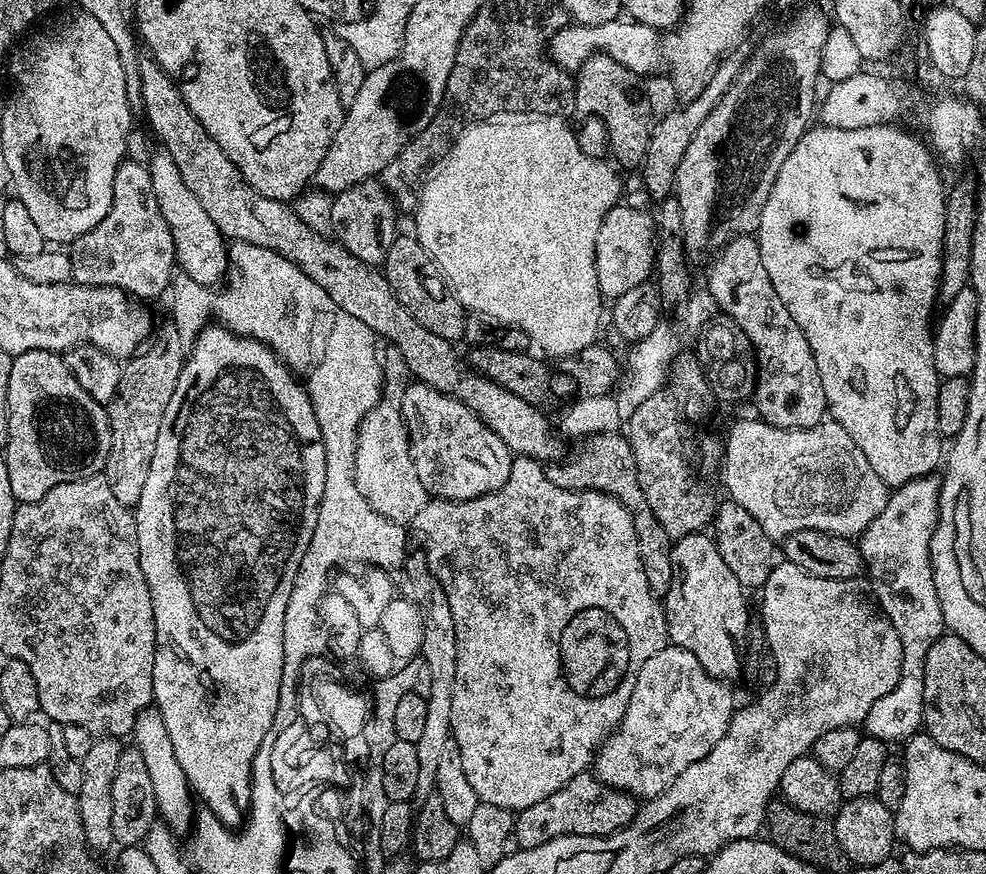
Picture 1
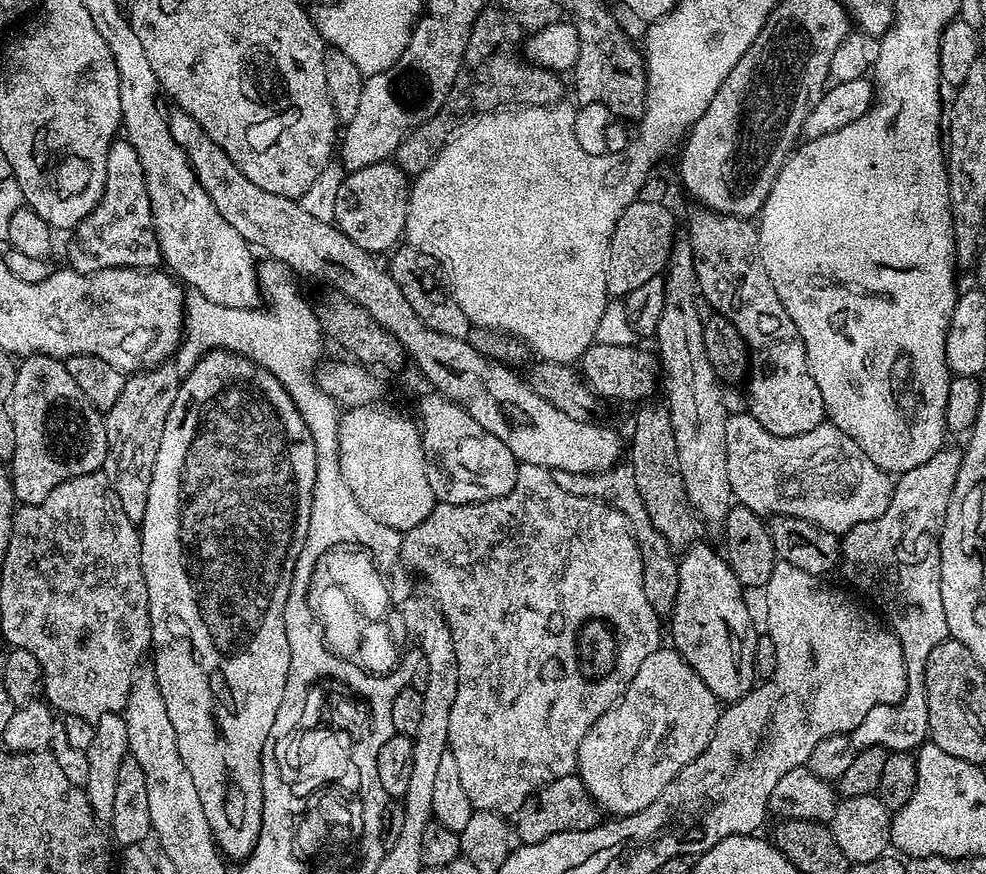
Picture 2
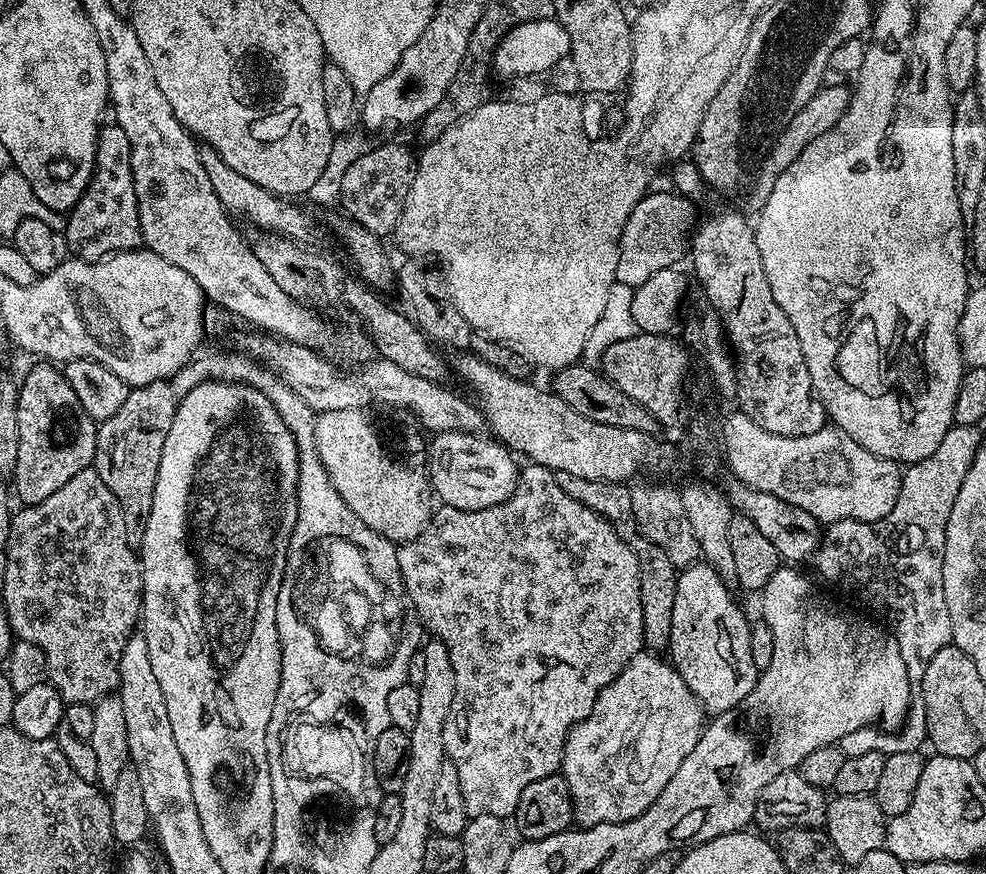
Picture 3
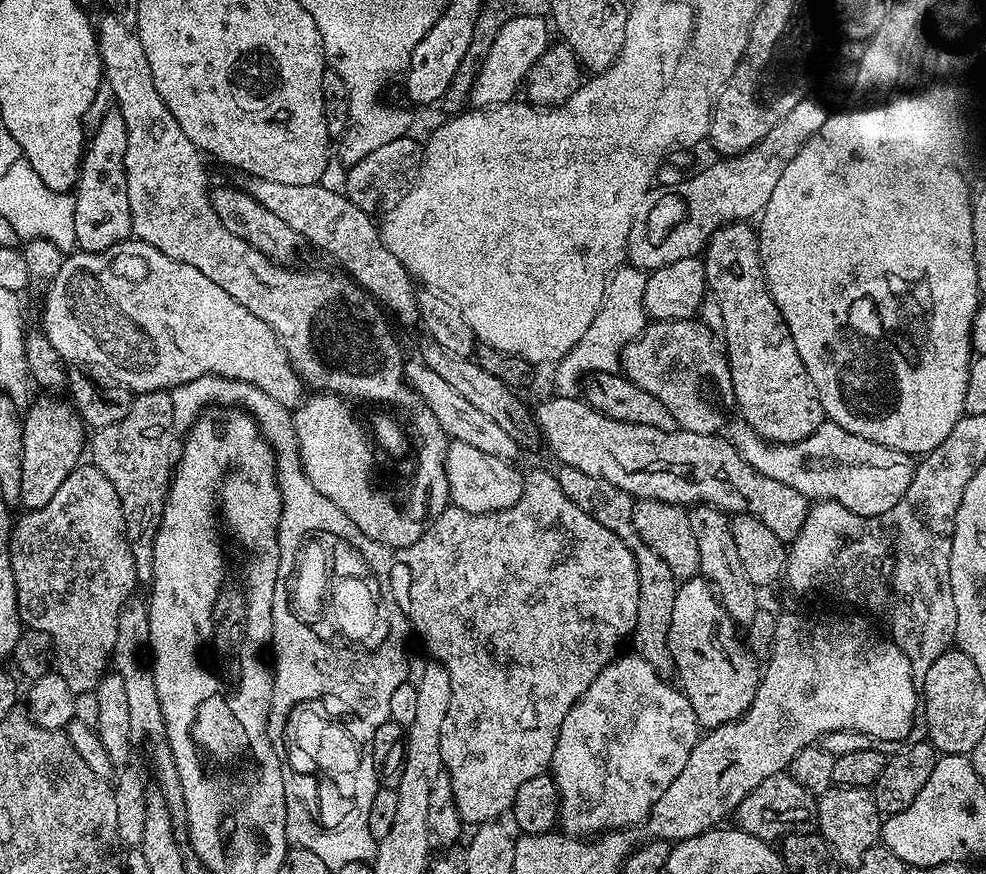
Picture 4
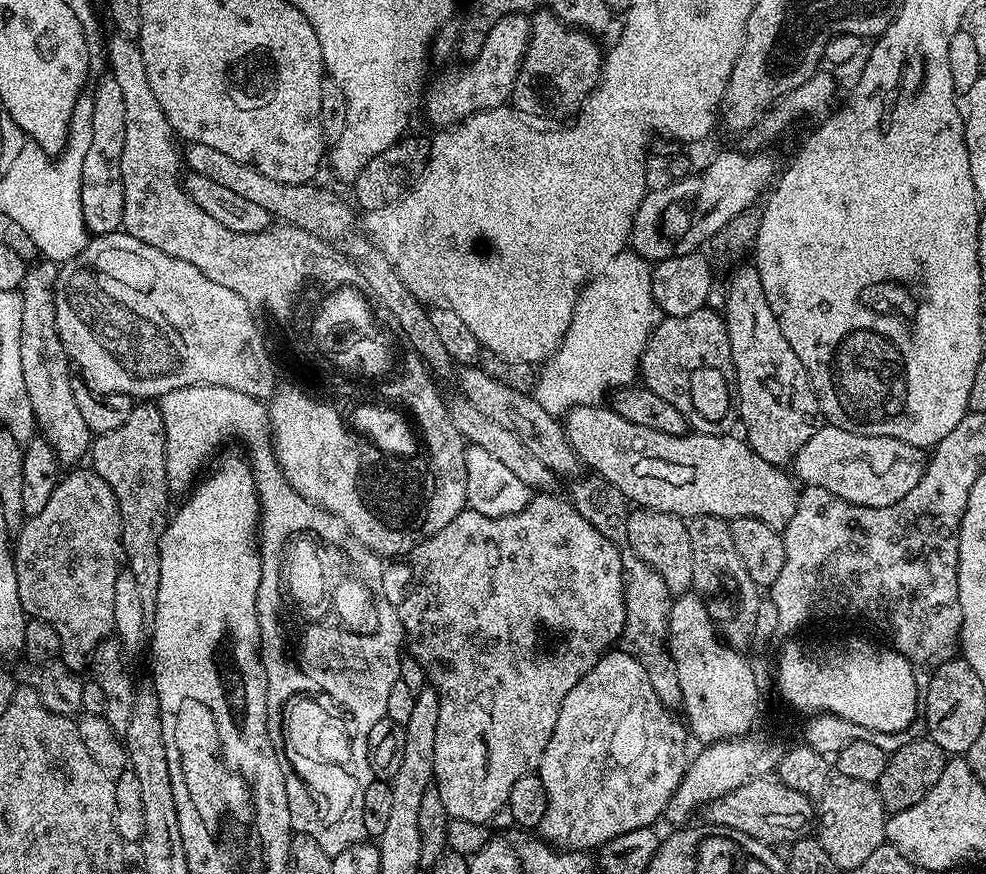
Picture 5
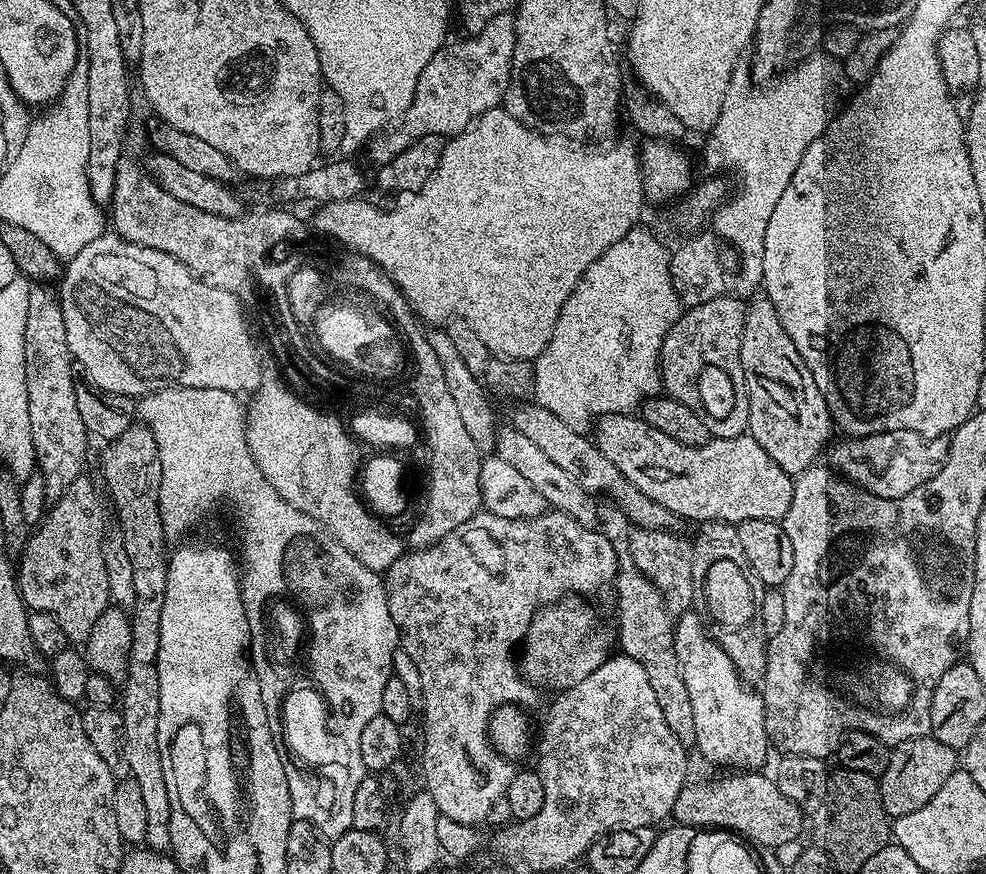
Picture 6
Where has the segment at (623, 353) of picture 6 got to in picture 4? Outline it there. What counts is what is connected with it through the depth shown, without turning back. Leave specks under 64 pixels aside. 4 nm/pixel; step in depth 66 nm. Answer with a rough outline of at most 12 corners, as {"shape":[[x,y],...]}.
{"shape":[[621,266],[578,346],[555,365],[573,395],[589,372],[616,372],[646,327],[648,277]]}

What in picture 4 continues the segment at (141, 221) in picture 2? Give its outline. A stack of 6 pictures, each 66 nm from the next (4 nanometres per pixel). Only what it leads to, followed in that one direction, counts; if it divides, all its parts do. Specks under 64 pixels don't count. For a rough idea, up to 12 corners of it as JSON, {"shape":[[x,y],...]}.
{"shape":[[126,121],[91,129],[74,189],[81,252],[132,236]]}

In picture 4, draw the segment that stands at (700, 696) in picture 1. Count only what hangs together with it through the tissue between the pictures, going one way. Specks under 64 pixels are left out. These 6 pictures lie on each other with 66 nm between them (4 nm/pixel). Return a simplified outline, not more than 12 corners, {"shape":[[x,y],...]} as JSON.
{"shape":[[617,655],[562,718],[558,824],[647,821],[702,735],[675,683]]}

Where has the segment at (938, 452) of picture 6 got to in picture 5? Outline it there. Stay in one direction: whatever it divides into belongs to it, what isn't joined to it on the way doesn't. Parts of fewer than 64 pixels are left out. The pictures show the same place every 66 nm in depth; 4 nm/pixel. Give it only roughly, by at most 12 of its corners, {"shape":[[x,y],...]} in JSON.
{"shape":[[821,426],[794,476],[881,508],[918,486],[926,456],[898,438]]}

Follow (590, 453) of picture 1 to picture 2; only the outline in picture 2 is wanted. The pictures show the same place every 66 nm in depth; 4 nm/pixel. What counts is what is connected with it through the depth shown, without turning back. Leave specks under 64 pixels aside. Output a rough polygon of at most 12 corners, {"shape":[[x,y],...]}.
{"shape":[[631,463],[605,472],[552,473],[570,494],[626,517],[642,558],[642,590],[671,617],[678,556],[658,534]]}

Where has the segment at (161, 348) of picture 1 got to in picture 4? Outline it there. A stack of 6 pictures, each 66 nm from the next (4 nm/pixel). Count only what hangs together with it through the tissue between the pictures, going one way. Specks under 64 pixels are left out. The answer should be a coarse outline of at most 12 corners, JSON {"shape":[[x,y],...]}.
{"shape":[[171,391],[133,395],[90,436],[114,486],[136,579],[151,585],[154,538],[174,475]]}

